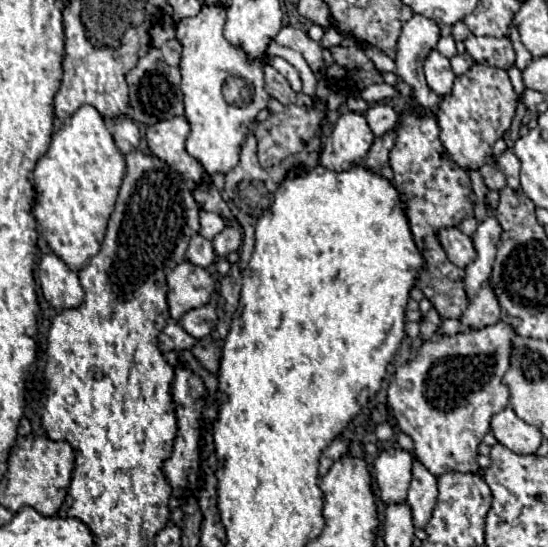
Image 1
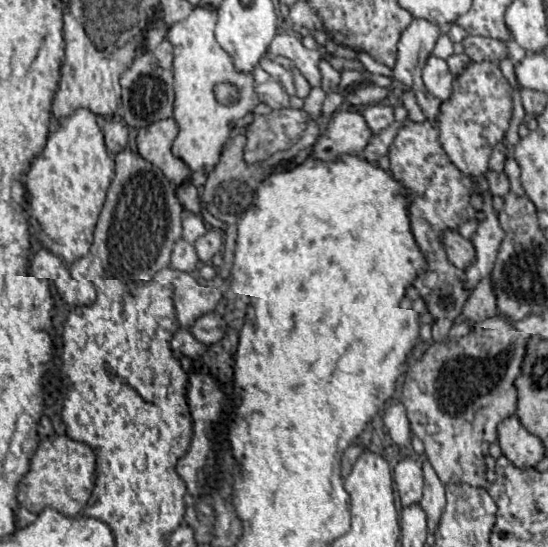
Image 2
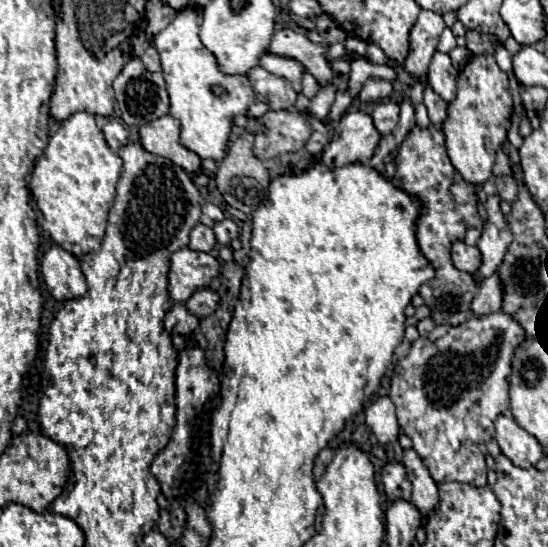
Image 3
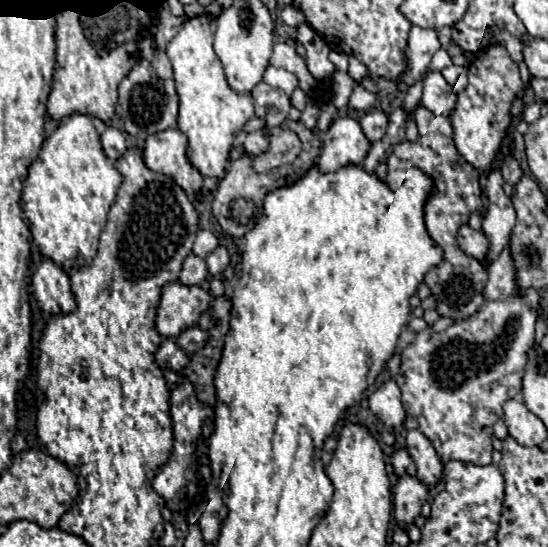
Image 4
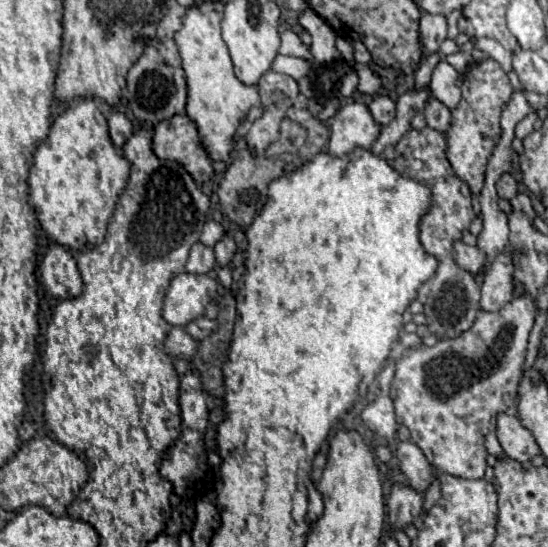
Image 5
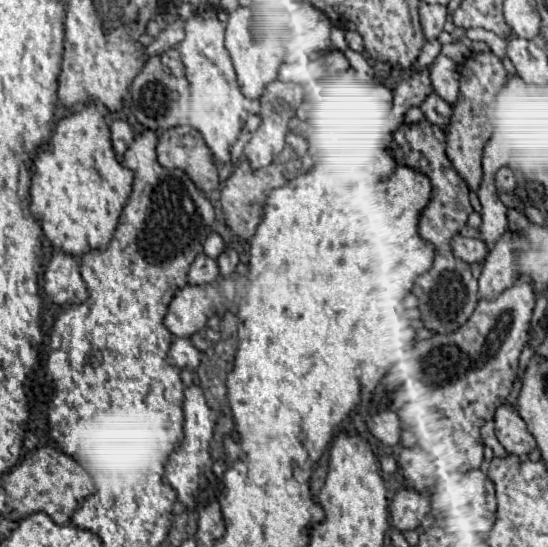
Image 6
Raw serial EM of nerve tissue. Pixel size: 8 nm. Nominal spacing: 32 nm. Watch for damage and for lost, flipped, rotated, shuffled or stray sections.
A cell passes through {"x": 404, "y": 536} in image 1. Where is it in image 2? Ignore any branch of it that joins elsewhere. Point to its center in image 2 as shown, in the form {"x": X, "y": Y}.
{"x": 415, "y": 522}

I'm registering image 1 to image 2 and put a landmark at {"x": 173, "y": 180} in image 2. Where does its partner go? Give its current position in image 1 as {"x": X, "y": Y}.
{"x": 191, "y": 177}

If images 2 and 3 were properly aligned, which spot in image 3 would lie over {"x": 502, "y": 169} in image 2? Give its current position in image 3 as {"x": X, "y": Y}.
{"x": 506, "y": 171}

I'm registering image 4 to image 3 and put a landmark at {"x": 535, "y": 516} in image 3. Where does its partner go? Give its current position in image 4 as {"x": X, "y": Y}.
{"x": 538, "y": 492}

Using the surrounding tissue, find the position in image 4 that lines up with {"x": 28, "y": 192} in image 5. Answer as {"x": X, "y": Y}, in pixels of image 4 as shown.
{"x": 21, "y": 205}

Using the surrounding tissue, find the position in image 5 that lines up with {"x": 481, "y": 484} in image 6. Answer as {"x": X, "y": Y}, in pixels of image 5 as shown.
{"x": 484, "y": 493}

